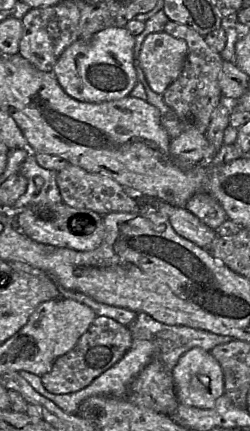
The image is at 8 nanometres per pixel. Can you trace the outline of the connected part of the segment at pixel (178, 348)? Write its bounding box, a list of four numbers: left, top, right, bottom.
[19,312,234,414]

